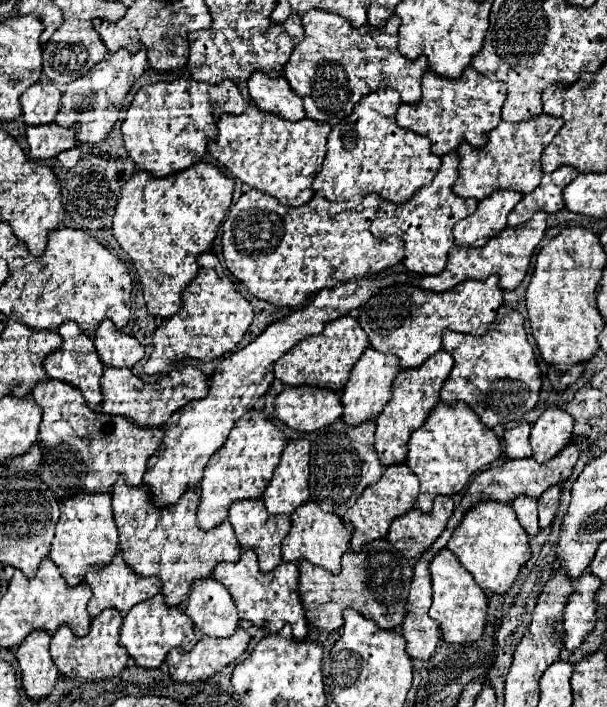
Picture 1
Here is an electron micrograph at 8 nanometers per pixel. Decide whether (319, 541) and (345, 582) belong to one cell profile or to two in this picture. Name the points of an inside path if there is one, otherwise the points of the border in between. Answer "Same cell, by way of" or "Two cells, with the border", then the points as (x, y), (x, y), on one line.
Two cells, with the border (298, 563), (307, 560), (312, 565), (320, 566), (331, 572), (331, 574), (337, 575), (341, 571), (343, 554), (350, 551)

